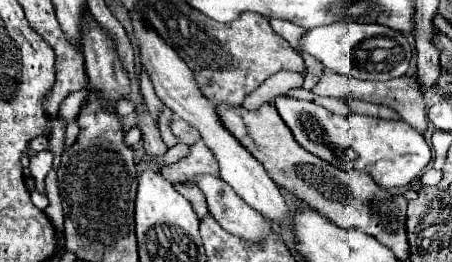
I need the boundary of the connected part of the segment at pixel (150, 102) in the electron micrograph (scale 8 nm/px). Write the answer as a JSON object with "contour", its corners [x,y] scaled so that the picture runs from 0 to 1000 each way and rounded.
{"contour":[[[314,263],[314,294],[310,294],[310,340],[314,340],[314,363],[319,363],[319,385],[323,385],[323,408],[341,454],[341,469],[350,477],[350,447],[354,447],[354,416],[363,408],[363,393],[350,378],[350,363],[341,355],[336,324],[332,324],[332,302],[323,286],[323,271]]]}

